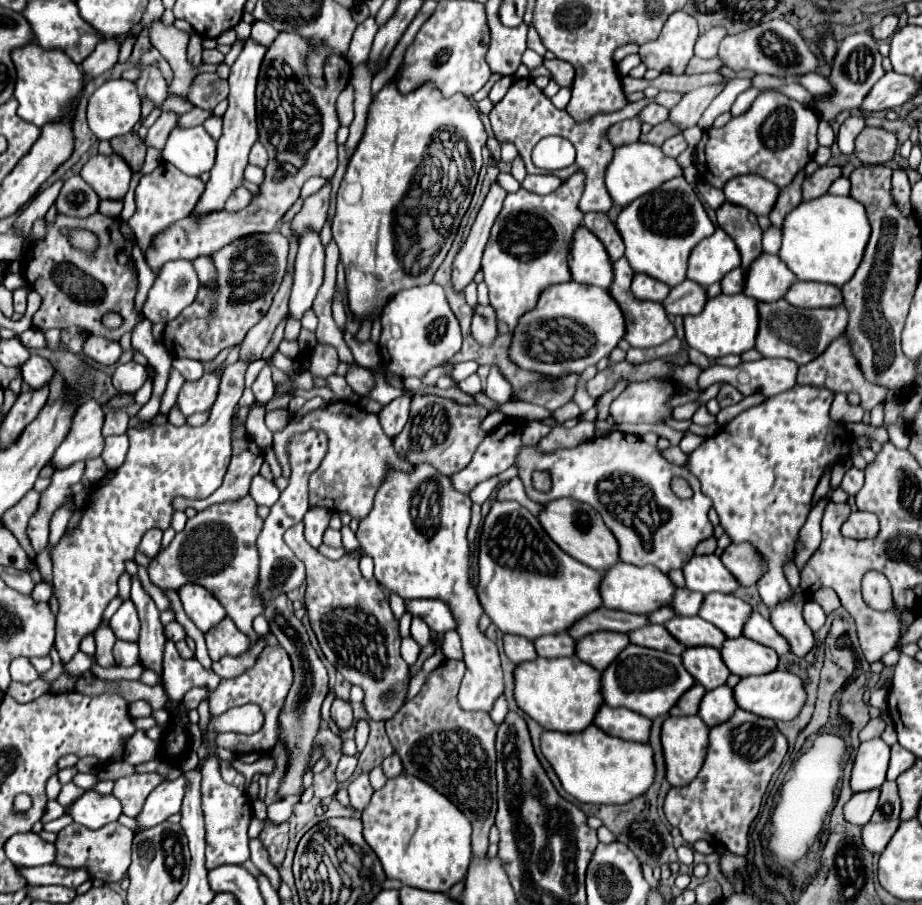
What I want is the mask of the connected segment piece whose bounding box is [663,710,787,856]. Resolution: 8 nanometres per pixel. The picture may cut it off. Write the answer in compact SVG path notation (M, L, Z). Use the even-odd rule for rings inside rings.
M737 710L735 716L709 730L709 752L699 776L681 788L671 788L665 798L667 820L681 830L685 842L721 842L727 850L747 856L749 826L757 818L763 794L773 772L787 754L787 740L773 720Z

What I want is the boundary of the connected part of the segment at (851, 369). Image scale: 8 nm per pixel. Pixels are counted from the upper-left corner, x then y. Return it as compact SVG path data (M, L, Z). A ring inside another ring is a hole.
M839 336L839 340L835 340L835 344L831 344L831 348L827 348L827 352L823 352L823 356L817 356L817 360L799 368L797 384L825 388L833 394L857 392L861 396L861 408L863 410L871 410L885 394L885 388L875 388L873 384L867 384L867 380L863 380L863 374L857 370L855 358L851 356L851 352L847 352L847 340L843 340L843 336Z

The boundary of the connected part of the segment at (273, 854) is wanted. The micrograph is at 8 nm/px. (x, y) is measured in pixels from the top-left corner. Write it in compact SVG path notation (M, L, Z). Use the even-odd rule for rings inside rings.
M265 820L265 828L259 834L259 840L263 842L265 850L269 852L269 860L275 868L279 868L285 860L287 844L289 844L289 820L275 824L271 820Z

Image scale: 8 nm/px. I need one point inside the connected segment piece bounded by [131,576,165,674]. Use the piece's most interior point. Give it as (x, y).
(150, 642)

